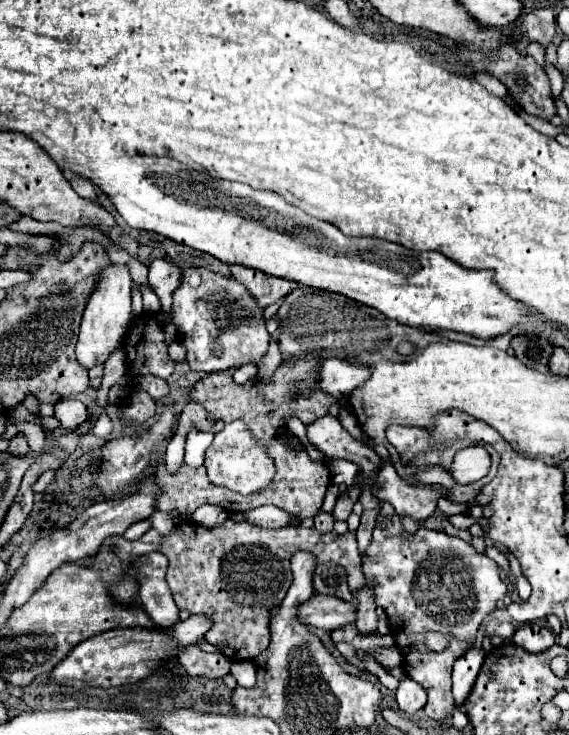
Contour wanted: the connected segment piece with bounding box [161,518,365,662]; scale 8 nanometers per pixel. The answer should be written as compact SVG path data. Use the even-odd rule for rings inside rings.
M227 520L225 526L205 530L205 526L197 526L193 522L183 522L179 528L173 530L171 536L163 538L161 552L169 558L169 570L167 570L167 584L171 588L171 594L175 598L175 604L179 610L187 610L191 614L203 614L213 618L213 628L207 634L207 642L217 646L229 660L253 660L257 654L267 650L269 646L269 610L275 604L281 604L289 586L291 586L291 568L289 560L295 552L307 550L317 556L319 562L335 562L341 564L349 578L347 582L353 586L353 596L357 590L365 586L365 576L361 572L361 554L357 548L355 532L347 530L345 534L337 532L319 532L315 528L299 528L299 526L287 526L279 530L261 528L249 522L235 522Z

